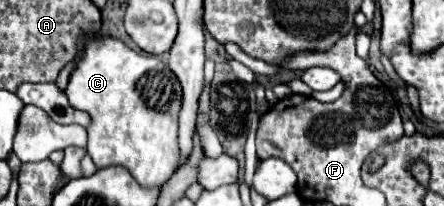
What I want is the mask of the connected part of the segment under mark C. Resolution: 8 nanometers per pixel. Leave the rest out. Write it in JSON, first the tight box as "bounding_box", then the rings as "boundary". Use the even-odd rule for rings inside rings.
{"bounding_box":[65,37,181,187],"boundary":[[[95,37],[85,45],[81,61],[77,61],[75,71],[71,73],[69,85],[65,89],[69,103],[75,109],[87,111],[93,119],[87,129],[87,153],[91,155],[97,169],[123,165],[131,175],[141,183],[141,187],[161,187],[171,179],[179,165],[179,143],[177,143],[177,111],[181,111],[181,83],[165,63],[155,55],[139,55],[129,49],[125,43],[111,37]]]}

